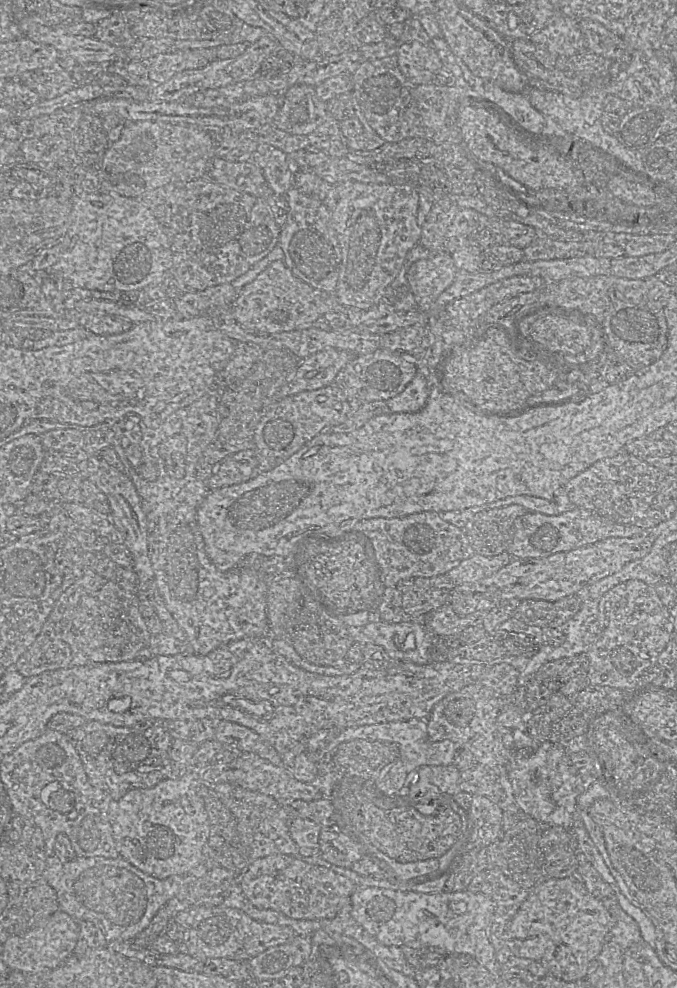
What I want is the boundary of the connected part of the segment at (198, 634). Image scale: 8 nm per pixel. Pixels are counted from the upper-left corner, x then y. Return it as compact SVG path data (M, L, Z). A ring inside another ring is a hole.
M214 380L210 391L173 412L155 429L147 428L137 414L128 414L112 428L112 447L141 499L147 523L149 558L159 595L184 630L194 654L199 656L235 640L270 637L268 584L249 567L237 565L225 572L217 569L206 553L198 526L198 507L210 490L206 482L197 477L196 465L220 426L219 402L220 392ZM174 435L183 435L187 441L185 474L180 479L167 473L165 461L159 453L159 445ZM147 463L157 466L154 481L145 480L140 475L140 468Z

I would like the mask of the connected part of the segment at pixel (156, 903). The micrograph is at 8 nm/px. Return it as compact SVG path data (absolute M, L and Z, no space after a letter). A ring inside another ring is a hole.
M56 854L46 858L46 867L42 876L57 895L59 910L67 913L75 921L89 921L96 928L96 947L107 947L111 941L131 942L148 927L159 909L170 899L184 891L182 875L171 875L158 879L133 866L122 856L117 858L76 857L70 862L62 862Z

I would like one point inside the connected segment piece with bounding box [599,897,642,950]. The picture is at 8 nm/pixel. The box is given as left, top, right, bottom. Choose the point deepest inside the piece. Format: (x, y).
(625, 932)

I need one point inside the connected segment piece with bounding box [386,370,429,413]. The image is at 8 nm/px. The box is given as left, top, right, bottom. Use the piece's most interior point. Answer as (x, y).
(413, 398)

